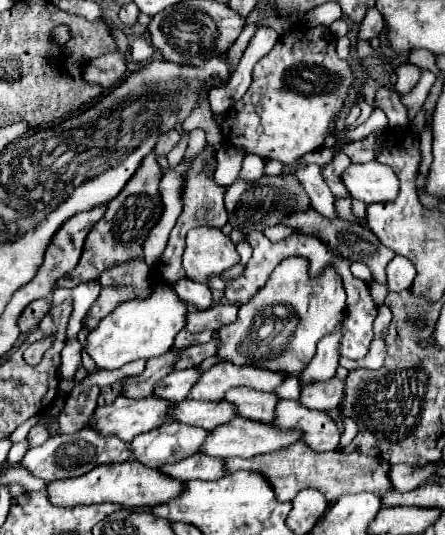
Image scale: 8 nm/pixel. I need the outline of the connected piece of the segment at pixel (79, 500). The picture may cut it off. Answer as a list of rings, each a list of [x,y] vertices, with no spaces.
[[[126,460],[120,464],[102,464],[94,470],[66,480],[54,480],[46,484],[48,500],[54,506],[72,508],[72,506],[86,506],[86,504],[102,504],[102,502],[116,502],[126,506],[154,506],[162,500],[170,500],[170,496],[178,494],[178,488],[182,488],[182,482],[168,480],[168,476],[162,476],[158,470],[146,468],[144,464],[138,464],[136,460]]]

